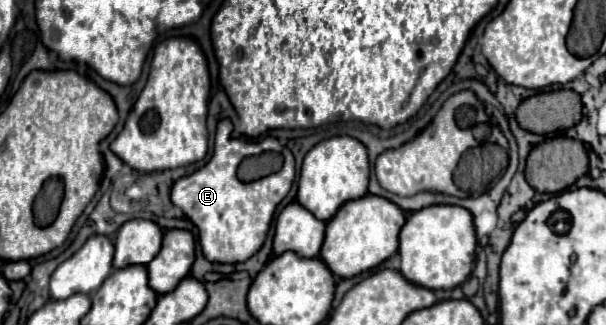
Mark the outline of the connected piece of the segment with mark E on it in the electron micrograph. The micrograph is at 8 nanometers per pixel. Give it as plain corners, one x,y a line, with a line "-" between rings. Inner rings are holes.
224,118
218,122
218,128
216,128
212,158
200,170
188,176
182,176
174,182
172,202
178,208
182,208
182,212
198,226
200,244
202,244
204,256
210,262
222,262
222,264
246,262
262,248
274,210
290,192
294,174
296,174
294,156
286,146
282,146
272,136
266,136
262,140
260,138
258,140
232,138
232,122
230,118
-
256,152
264,152
264,154
252,156
-
278,152
282,152
284,156
-
236,168
238,168
238,176
236,176

